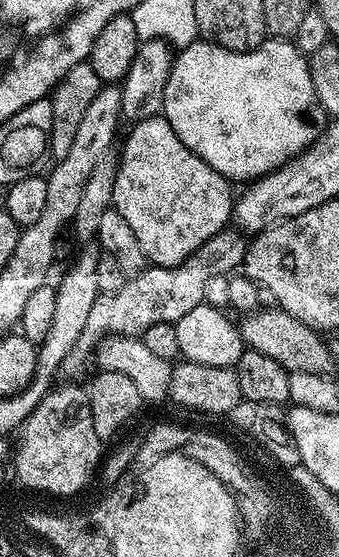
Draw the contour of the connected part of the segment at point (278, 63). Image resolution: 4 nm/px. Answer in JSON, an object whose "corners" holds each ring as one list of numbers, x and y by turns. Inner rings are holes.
{"corners":[[283,37,268,38,260,47,252,51,230,51,224,47,220,47,214,41,196,41,182,48,174,56,171,72,169,73,169,81,165,81,165,93,163,94,163,109,162,116,169,121,169,125,173,125,173,133,177,133,177,137,181,137,181,141,193,153,197,153,197,157,201,157,206,163,211,166,214,171,220,172,224,179,228,181,236,181,235,179,245,179,245,181,255,180,255,165,257,159,271,165,271,172,274,173,280,170,275,163,275,159,280,159,283,162,283,151,291,151,295,154,295,145,297,139,301,137,301,133,307,133,305,127,305,111,301,107,299,95,301,91,297,89,297,79,307,79,311,75,311,64,309,61,301,61,303,53,298,50,294,42,288,41]]}

